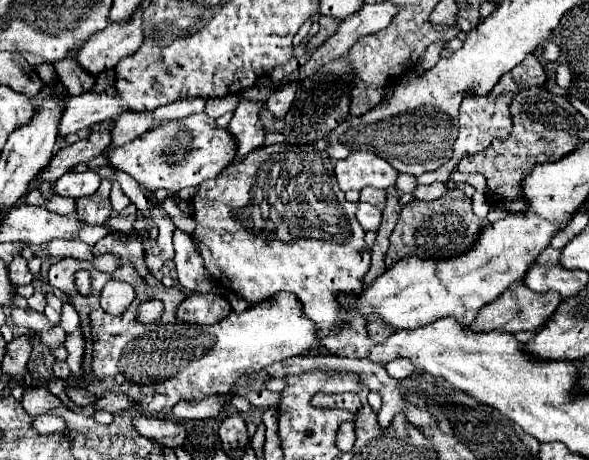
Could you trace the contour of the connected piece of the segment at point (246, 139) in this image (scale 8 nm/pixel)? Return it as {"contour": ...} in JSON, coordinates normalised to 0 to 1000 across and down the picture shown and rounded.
{"contour":[[[409,217],[406,235],[396,243],[396,257],[389,265],[389,291],[399,300],[402,335],[399,352],[416,348],[416,339],[440,322],[440,313],[450,300],[447,270],[440,261],[440,239],[450,235],[450,222],[419,222]]]}

